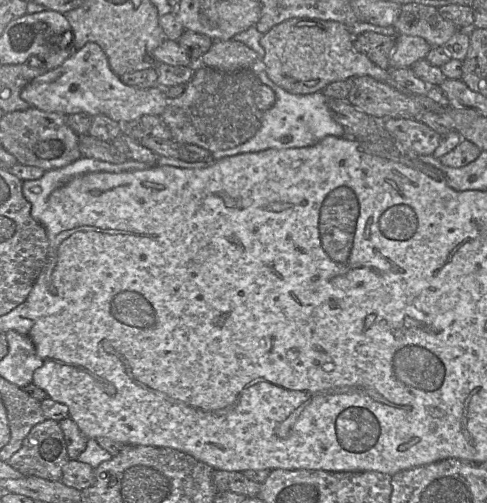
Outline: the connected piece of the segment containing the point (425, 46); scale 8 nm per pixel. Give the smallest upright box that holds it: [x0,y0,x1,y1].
[389,34,432,69]

